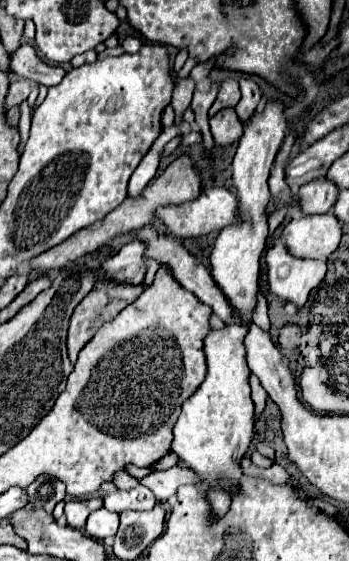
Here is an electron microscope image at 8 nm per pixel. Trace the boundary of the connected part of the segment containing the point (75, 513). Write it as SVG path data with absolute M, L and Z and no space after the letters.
M93 495L93 497L69 497L65 503L65 515L67 515L67 523L75 529L83 529L87 517L91 511L103 507L103 497Z

